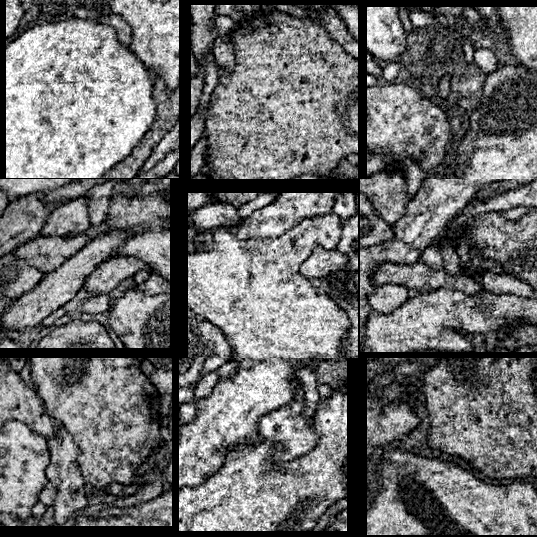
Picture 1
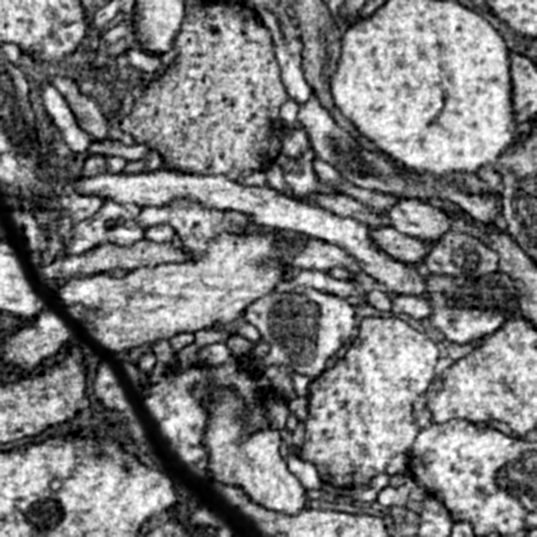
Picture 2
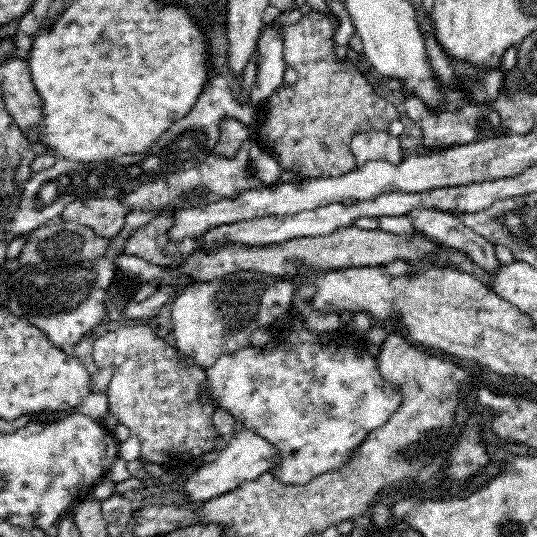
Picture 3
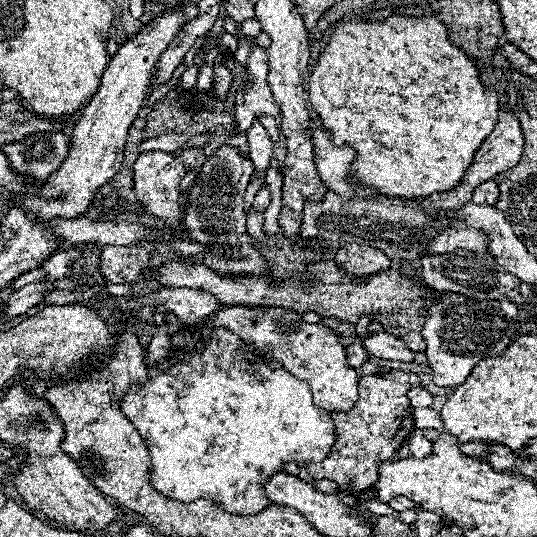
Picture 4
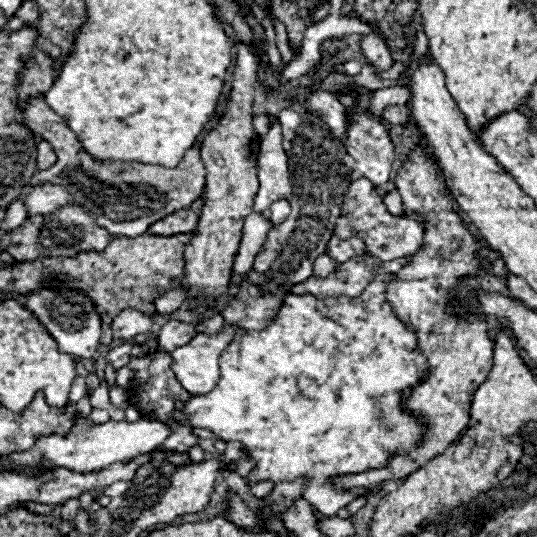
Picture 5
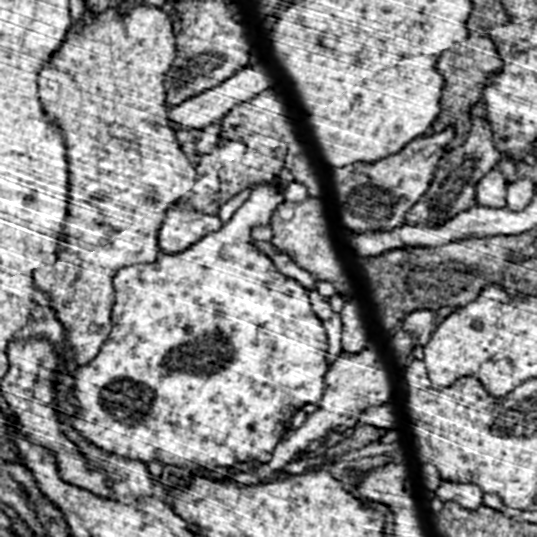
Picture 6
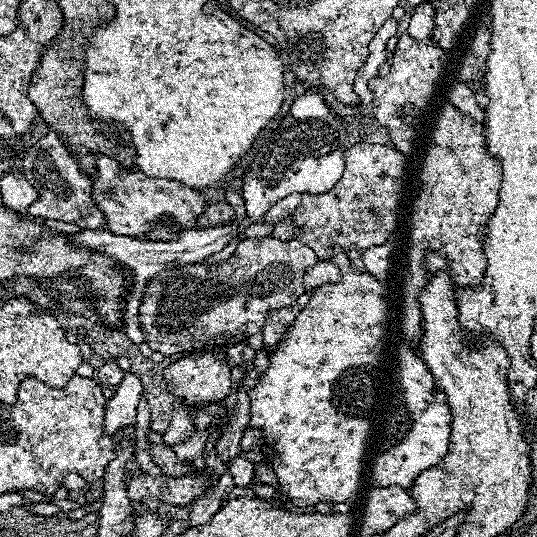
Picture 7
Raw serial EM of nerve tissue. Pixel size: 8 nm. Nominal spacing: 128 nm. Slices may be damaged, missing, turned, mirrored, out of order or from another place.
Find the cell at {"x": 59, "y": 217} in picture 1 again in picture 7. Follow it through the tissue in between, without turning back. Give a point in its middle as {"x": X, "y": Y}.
{"x": 19, "y": 194}

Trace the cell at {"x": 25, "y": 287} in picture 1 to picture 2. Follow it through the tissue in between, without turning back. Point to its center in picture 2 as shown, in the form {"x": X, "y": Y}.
{"x": 454, "y": 255}

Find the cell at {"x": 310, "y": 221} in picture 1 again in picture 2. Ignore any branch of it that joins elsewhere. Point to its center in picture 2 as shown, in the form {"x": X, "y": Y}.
{"x": 233, "y": 262}

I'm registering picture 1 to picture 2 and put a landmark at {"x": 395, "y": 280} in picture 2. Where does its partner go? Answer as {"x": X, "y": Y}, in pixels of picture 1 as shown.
{"x": 77, "y": 287}

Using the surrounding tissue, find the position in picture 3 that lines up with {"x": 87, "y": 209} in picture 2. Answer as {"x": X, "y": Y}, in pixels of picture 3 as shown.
{"x": 431, "y": 196}

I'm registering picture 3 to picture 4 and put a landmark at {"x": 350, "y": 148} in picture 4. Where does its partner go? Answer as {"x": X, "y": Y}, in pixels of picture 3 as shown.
{"x": 181, "y": 117}

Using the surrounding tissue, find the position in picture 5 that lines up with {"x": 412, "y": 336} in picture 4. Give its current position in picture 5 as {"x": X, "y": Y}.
{"x": 116, "y": 304}

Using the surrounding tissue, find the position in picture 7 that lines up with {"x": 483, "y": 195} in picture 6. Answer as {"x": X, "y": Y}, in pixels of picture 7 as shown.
{"x": 32, "y": 203}

